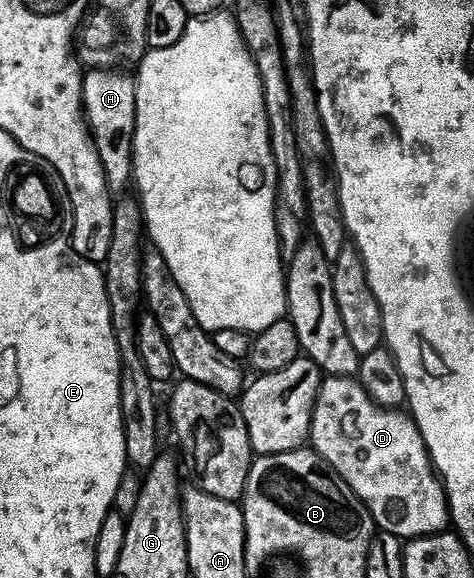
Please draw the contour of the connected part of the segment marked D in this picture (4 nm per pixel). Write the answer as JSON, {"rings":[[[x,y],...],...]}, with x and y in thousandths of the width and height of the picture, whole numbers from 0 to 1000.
{"rings":[[[684,651],[675,657],[656,720],[652,770],[698,817],[757,858],[806,920],[827,922],[844,933],[865,933],[930,922],[945,913],[943,860],[932,834],[909,806],[909,791],[901,785],[873,725],[840,706],[795,701],[749,652]]]}

